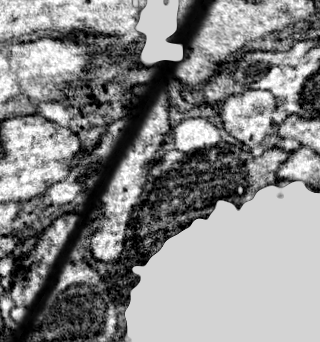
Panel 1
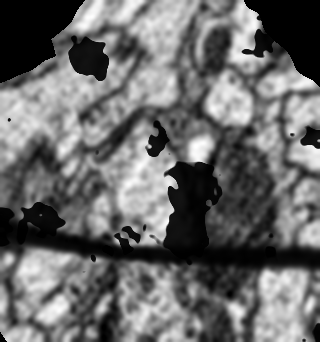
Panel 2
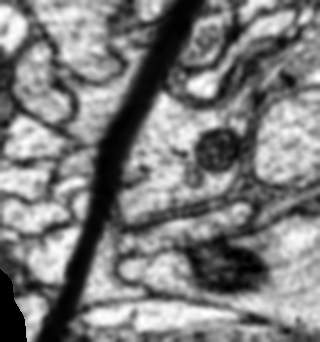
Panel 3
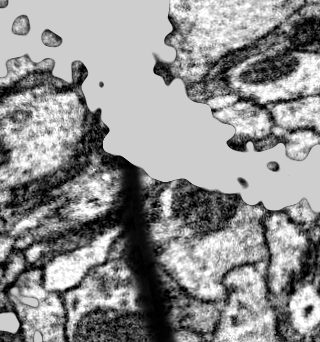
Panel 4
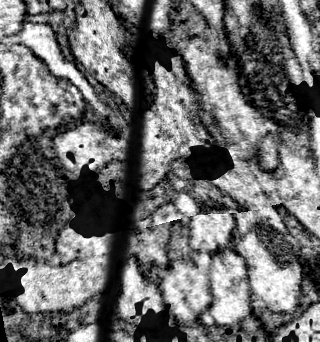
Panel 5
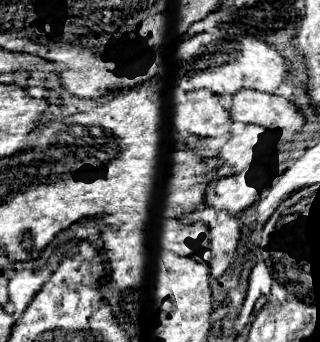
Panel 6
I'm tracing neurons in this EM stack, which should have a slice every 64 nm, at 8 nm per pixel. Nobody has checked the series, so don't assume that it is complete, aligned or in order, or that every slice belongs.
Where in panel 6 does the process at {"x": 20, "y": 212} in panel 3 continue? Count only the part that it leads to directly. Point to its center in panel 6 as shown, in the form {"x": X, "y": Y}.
{"x": 258, "y": 108}

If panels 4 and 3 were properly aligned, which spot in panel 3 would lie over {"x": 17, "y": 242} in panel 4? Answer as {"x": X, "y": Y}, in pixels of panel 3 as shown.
{"x": 306, "y": 24}

